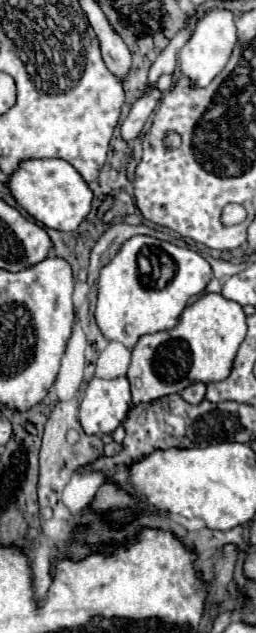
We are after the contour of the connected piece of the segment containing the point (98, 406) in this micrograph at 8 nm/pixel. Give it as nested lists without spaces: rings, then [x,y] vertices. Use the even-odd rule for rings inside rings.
[[[91,378],[85,384],[81,404],[79,404],[79,422],[87,434],[111,434],[127,416],[131,402],[127,378],[103,380]]]

